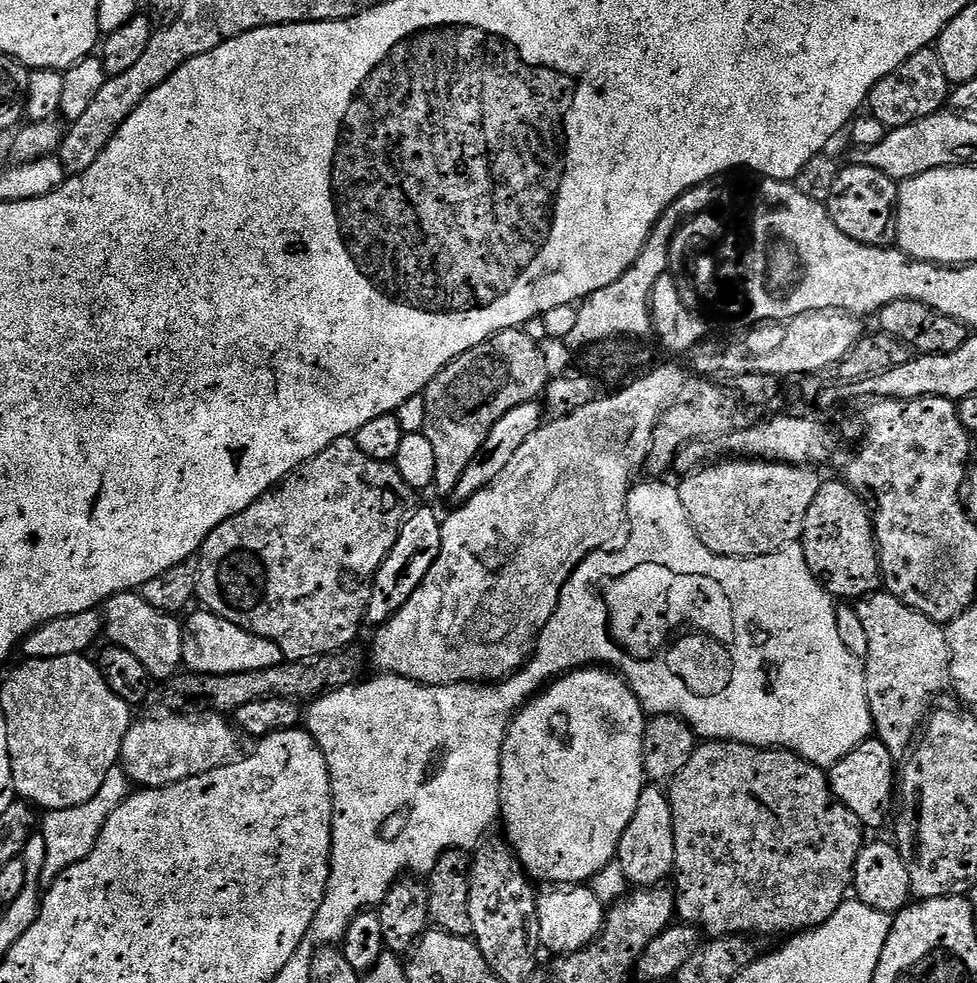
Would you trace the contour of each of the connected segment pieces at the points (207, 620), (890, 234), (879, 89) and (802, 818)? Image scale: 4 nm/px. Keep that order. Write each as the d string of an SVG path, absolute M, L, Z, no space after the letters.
M199 610L185 621L183 631L183 665L189 673L224 675L258 671L280 665L286 659L278 646L246 631L236 623L207 610Z
M853 163L852 168L841 167L838 182L834 182L834 194L830 194L826 205L830 218L834 218L834 226L842 230L854 242L862 242L866 246L886 248L896 244L896 205L900 203L900 189L897 181L891 180L886 174L868 168L864 164Z
M930 47L906 58L906 62L902 62L894 74L886 74L886 78L882 78L882 82L870 90L866 108L871 116L891 130L941 111L949 100L950 85L946 73L942 71L942 58L938 58L935 47Z
M710 740L696 747L690 762L686 762L686 770L682 770L682 774L678 774L678 778L670 782L667 793L670 810L674 814L674 854L676 855L674 895L676 911L683 923L695 924L712 938L722 936L788 938L824 924L836 913L838 906L842 906L844 901L849 899L854 866L866 843L864 837L866 829L857 816L846 810L846 806L842 806L842 802L836 799L828 781L828 772L819 768L817 764L812 764L794 752L786 752L778 748L755 748L733 740Z

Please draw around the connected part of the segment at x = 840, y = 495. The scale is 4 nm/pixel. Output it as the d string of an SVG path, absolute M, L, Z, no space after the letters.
M825 479L821 483L818 495L806 514L802 547L810 570L829 596L859 598L881 591L880 555L876 549L872 513L869 505L843 479Z

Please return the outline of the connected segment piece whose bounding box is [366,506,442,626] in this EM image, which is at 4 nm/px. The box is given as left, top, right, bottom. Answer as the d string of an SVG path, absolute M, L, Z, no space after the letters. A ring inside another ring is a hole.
M417 507L409 516L407 522L402 526L398 534L398 542L394 543L393 549L390 550L387 558L383 562L374 578L371 600L366 610L367 623L387 625L388 620L406 602L410 602L410 594L422 586L422 578L430 574L430 566L438 558L442 550L442 520L432 508Z

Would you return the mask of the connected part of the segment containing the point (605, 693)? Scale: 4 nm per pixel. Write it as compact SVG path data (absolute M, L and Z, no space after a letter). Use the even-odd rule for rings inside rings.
M585 666L575 669L549 683L539 694L532 697L512 719L512 725L502 746L502 778L500 779L500 816L504 828L508 831L507 843L516 851L516 857L522 862L524 871L533 881L543 882L548 886L580 886L591 881L612 860L617 859L620 850L620 839L638 810L638 798L646 786L642 742L646 713L634 690L615 670L604 666Z

